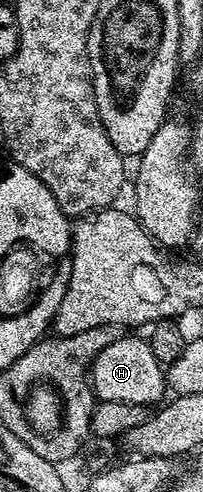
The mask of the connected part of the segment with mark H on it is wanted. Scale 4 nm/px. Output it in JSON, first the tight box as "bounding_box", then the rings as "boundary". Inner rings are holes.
{"bounding_box":[88,336,168,408],"boundary":[[[123,336],[108,344],[108,348],[104,348],[94,358],[88,371],[88,381],[98,402],[118,400],[120,404],[136,404],[147,408],[161,403],[162,393],[168,390],[163,363],[152,356],[152,348],[145,337]]]}

